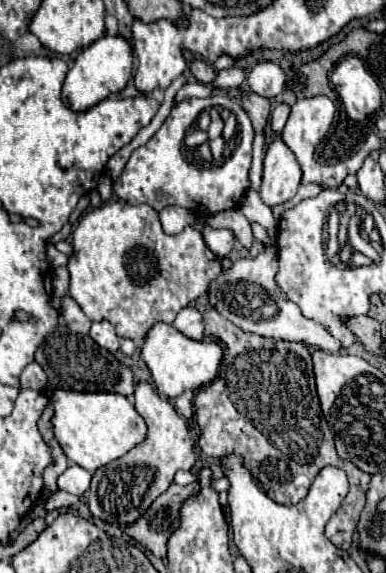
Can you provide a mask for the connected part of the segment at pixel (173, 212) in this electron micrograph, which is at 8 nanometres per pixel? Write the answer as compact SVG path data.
M166 206L158 212L160 222L162 222L162 230L166 234L178 234L180 230L184 230L184 226L194 222L194 214L188 208L182 206Z

